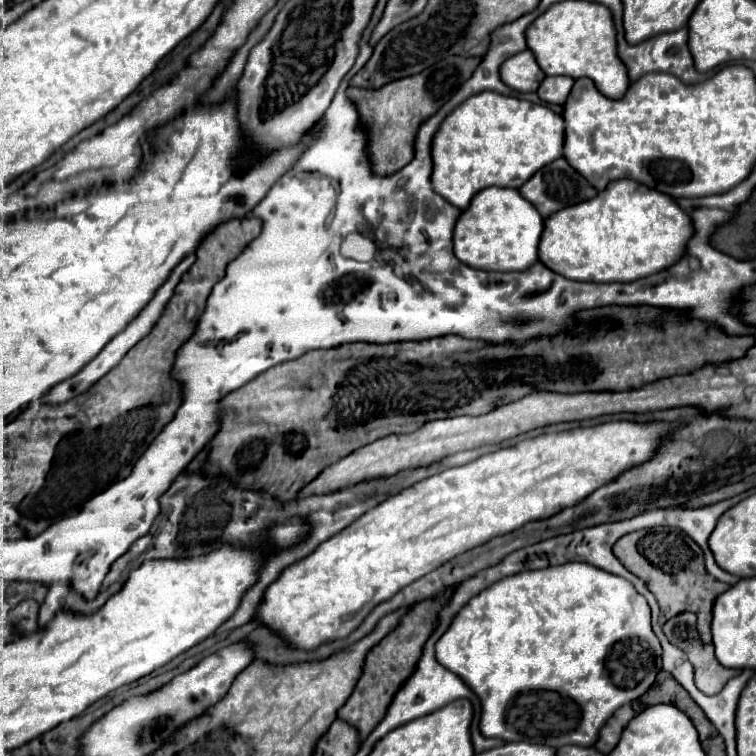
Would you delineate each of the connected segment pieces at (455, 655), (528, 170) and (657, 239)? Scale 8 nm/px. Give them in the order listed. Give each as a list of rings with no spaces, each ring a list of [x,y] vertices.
[[[567,562],[561,566],[551,566],[545,570],[527,570],[519,572],[507,578],[501,578],[493,586],[485,588],[477,596],[473,596],[461,612],[455,614],[451,620],[449,628],[445,634],[439,638],[435,644],[435,656],[441,666],[445,666],[449,672],[457,674],[481,700],[481,722],[479,730],[483,736],[491,738],[501,738],[505,742],[535,742],[535,744],[545,744],[551,748],[559,748],[559,744],[579,744],[579,746],[593,746],[601,726],[607,722],[607,718],[623,704],[637,700],[643,696],[649,686],[655,682],[655,676],[661,670],[661,644],[657,636],[651,630],[651,610],[647,600],[627,584],[627,580],[611,576],[609,572],[603,572],[599,568],[591,568],[591,564],[583,562]]]
[[[491,90],[479,92],[459,104],[433,136],[433,190],[449,204],[465,210],[471,196],[483,188],[521,188],[543,164],[561,156],[563,126],[563,118],[547,106]]]
[[[613,180],[607,184],[603,192],[599,192],[595,198],[585,200],[583,204],[573,204],[571,208],[563,208],[549,218],[543,220],[543,234],[539,240],[539,262],[543,262],[547,268],[551,268],[555,274],[561,274],[571,280],[591,280],[591,282],[611,282],[611,280],[639,280],[643,276],[651,276],[663,268],[669,268],[675,260],[679,260],[679,252],[683,252],[683,244],[687,244],[687,236],[691,236],[691,218],[673,202],[673,198],[663,196],[661,192],[655,192],[647,188],[645,184],[639,184],[635,180]]]

